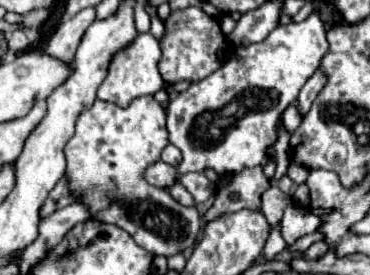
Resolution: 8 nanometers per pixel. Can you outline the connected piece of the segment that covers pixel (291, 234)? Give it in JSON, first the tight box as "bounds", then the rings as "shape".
{"bounds":[281,204,321,244],"shape":[[[289,204],[285,208],[285,214],[283,214],[283,220],[281,220],[281,236],[287,244],[293,244],[297,238],[305,236],[305,234],[311,234],[319,228],[321,220],[307,212],[305,208],[297,206],[297,204]]]}

